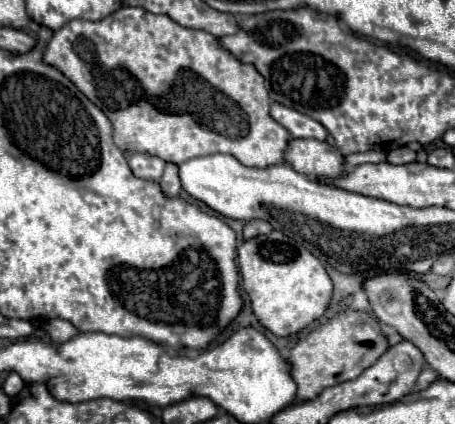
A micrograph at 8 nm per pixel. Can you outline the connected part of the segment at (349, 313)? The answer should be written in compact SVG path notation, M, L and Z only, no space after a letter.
M346 309L336 313L330 321L298 341L296 347L290 351L288 361L292 365L292 377L298 383L296 401L310 401L318 397L318 393L322 393L322 389L326 387L356 379L388 349L390 345L386 339L386 331L376 317L358 309Z

